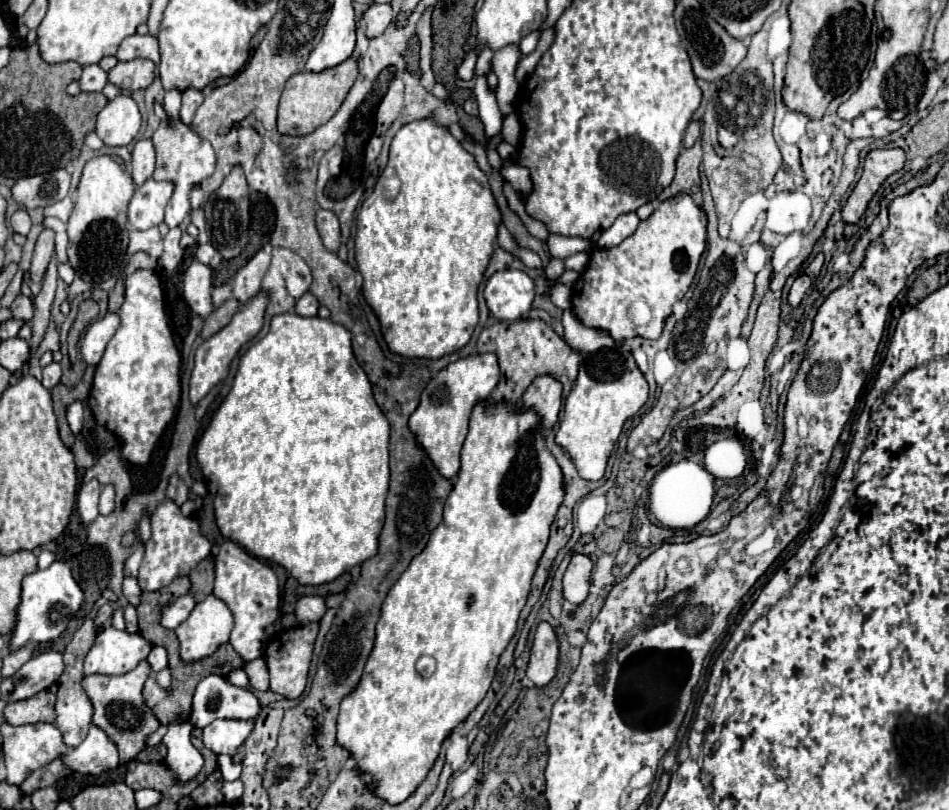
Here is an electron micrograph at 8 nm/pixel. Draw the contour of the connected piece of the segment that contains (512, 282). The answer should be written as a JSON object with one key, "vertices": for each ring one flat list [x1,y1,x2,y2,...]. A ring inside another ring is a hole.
{"vertices":[[512,268,496,272,484,290,490,314,502,322,528,318,534,296,534,280,526,272]]}

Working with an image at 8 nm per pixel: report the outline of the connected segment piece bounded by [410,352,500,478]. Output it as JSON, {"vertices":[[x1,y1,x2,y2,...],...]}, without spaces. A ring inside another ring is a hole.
{"vertices":[[474,354,460,358,440,370,424,388,420,406,410,416,410,428,418,434,418,442,430,454,438,472,446,478,454,478,460,470,460,450,468,434,468,422,472,408,486,402,500,380,500,368,496,354]]}

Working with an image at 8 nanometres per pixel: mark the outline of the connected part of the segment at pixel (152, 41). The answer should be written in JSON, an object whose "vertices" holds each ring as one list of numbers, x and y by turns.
{"vertices":[[134,34,130,38,126,38,116,53,118,60,134,60,134,58,148,58,154,64,160,62,160,54,158,54,158,40,150,34,140,36]]}

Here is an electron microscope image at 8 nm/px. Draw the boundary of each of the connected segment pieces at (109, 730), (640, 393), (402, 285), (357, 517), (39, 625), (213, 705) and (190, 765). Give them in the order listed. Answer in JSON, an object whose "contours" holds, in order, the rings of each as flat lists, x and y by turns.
{"contours":[[[142,660,132,672,126,672,122,676,94,674,94,676,84,678,84,690,94,706,94,720,92,722,98,728,102,728,110,736,110,740,118,746,118,754,120,754,122,762,134,760,136,754,144,748,146,738,152,736,160,726,158,718,154,716,152,708,146,706,146,700,142,696,146,676,150,676,150,674,152,674,150,664,146,664,146,660]],[[564,310,562,324,566,344,582,356,582,362,574,388,564,402,564,418,556,432,556,444,570,454,582,478,600,480,624,422,648,400,648,382,638,370,632,354,620,352,608,332,582,326,582,322,574,318,572,310]],[[422,118,422,120,414,120,410,124,404,124,392,144,390,144,390,160,386,164,384,172,394,172,400,178,400,192,394,198,384,198,382,196,382,186,378,184,374,194,370,194,362,208,359,208,356,213,356,264,357,270,360,270,364,284,362,284,362,294,366,298,366,302,372,306,372,310,376,310,380,326,382,326,382,334,384,340,388,344,388,348,400,356,408,356,408,358,442,358,444,354,456,352,460,350,472,336,474,326,478,322,478,284,484,278,484,270,492,258,494,252,494,240,498,236,498,226,502,222,502,212,496,206,496,200,492,196,490,184,488,184,488,176,478,168,474,156,458,142,458,138,454,138,448,128,438,126,432,118]],[[296,312,278,314,272,318,270,332,250,346,244,356,240,358,238,372,232,384,232,390,228,392,226,400,218,408,216,416,212,418,210,426,202,434,202,438,196,444,196,458,198,458,198,446,200,446,200,468,208,484,208,492,214,500,214,512,216,512,216,524,224,538,240,544,246,552,274,560,280,566,284,566,300,584,326,584,336,580,340,574,344,574,348,568,362,564,364,560,376,556,378,552,378,536,384,526,384,500,388,494,388,482,390,482,390,468,388,468,388,440,390,440,390,424,382,410,378,408,372,386,368,382,366,372,356,362,352,352,352,334,332,320,322,320,318,316,314,318,302,318]],[[56,560,50,568,28,574,22,582,22,600,18,606,18,622,10,634,10,650,22,648,28,640,50,642,56,640,68,626,70,618,78,612,84,600,84,592,78,582,72,578,70,568]],[[206,676,194,692,190,722,196,728,206,728,216,718,254,720,260,710,258,698,246,690,230,684,222,676]],[[190,722,170,724,168,732,164,734,164,746,168,750,166,766,170,766,182,782,194,778,202,768,202,754,194,748,190,734,194,726]]]}

